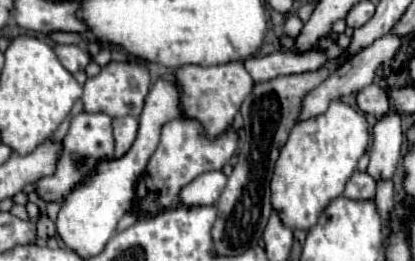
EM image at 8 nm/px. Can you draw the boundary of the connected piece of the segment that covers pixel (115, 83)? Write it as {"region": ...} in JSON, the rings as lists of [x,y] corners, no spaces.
{"region":[[[110,61],[106,67],[102,67],[102,71],[96,77],[86,79],[84,93],[82,93],[84,111],[108,113],[110,117],[124,117],[124,115],[140,117],[148,89],[150,89],[150,73],[146,67],[142,67],[140,61],[136,61],[136,63]]]}

